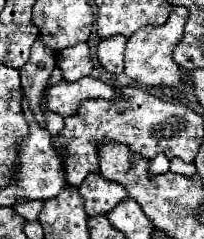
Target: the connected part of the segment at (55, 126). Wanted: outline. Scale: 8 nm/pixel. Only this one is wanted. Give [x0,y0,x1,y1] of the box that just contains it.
[41,97,63,135]

